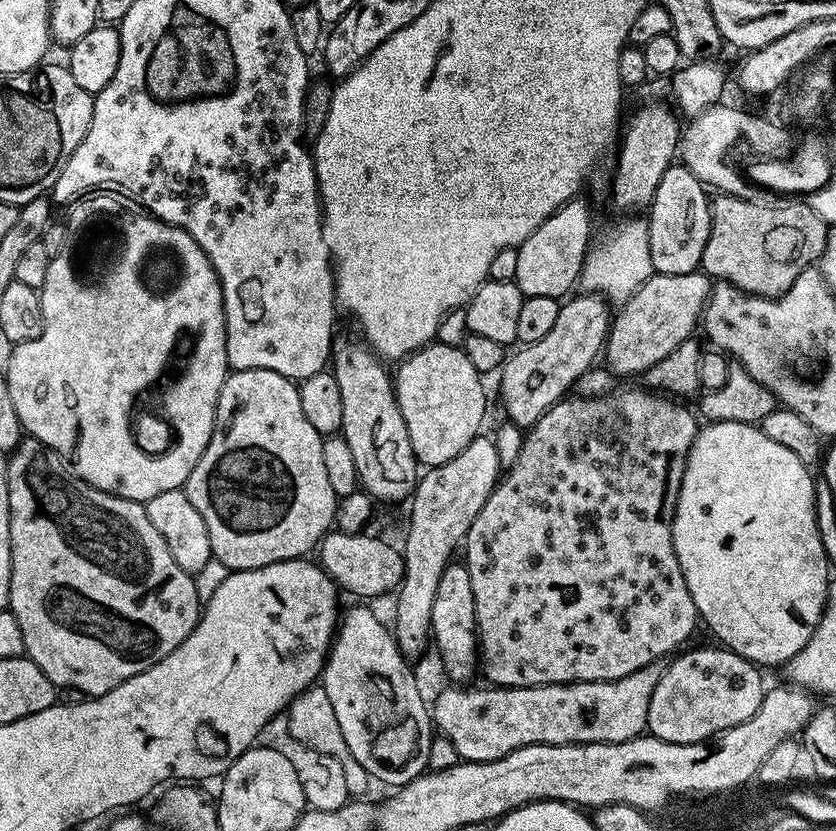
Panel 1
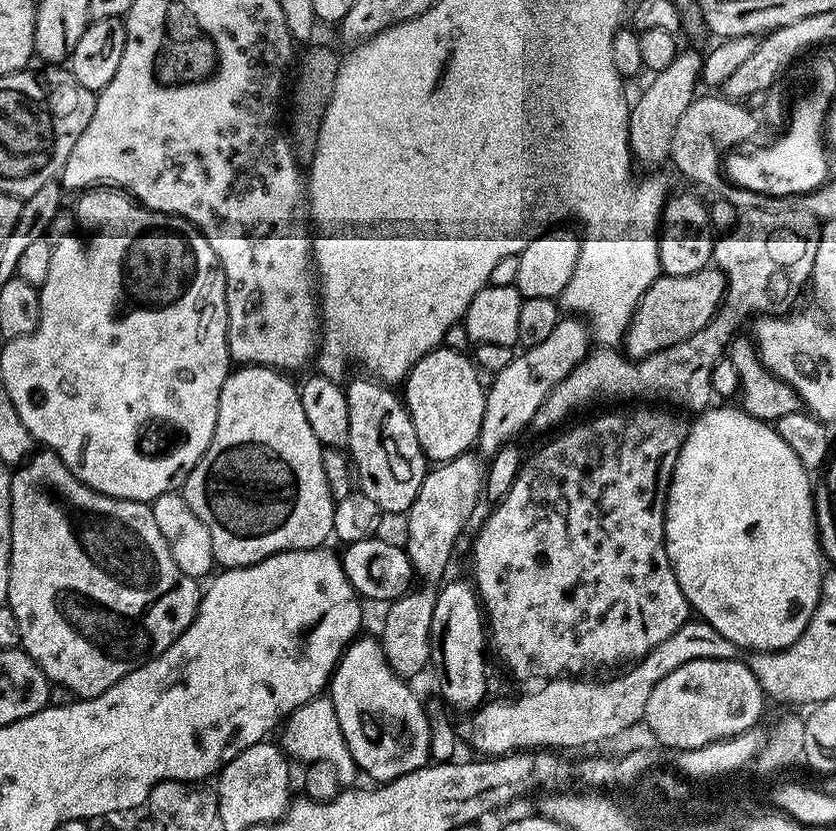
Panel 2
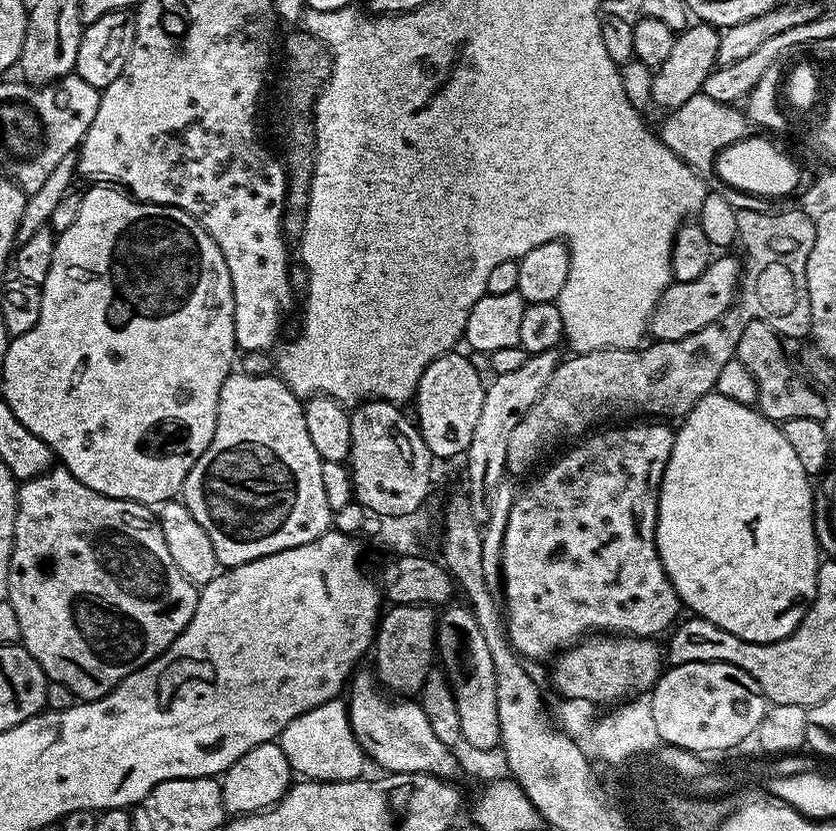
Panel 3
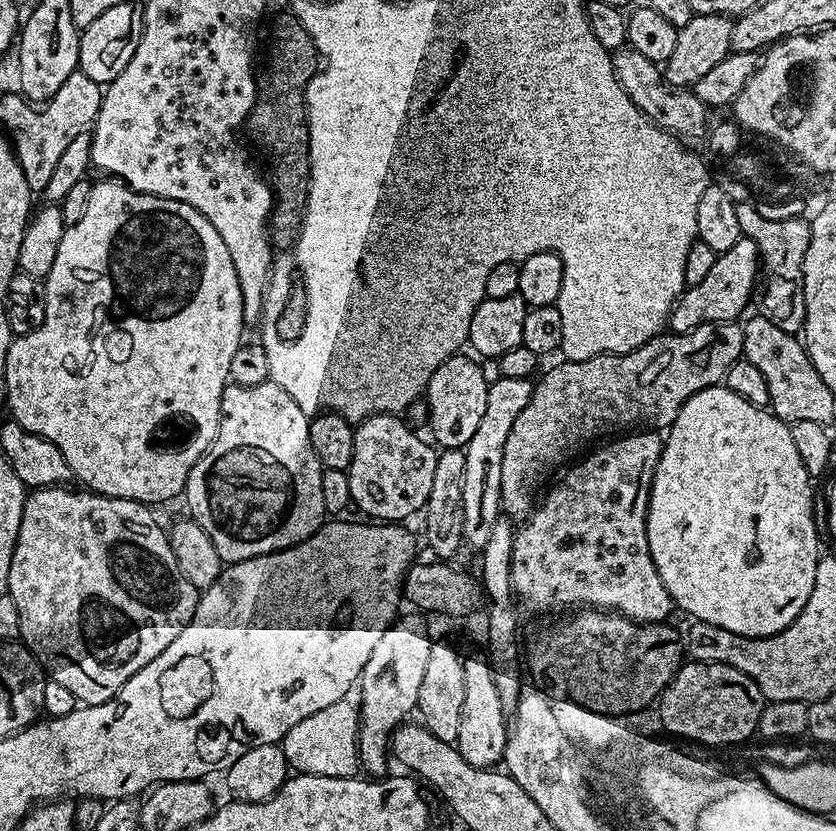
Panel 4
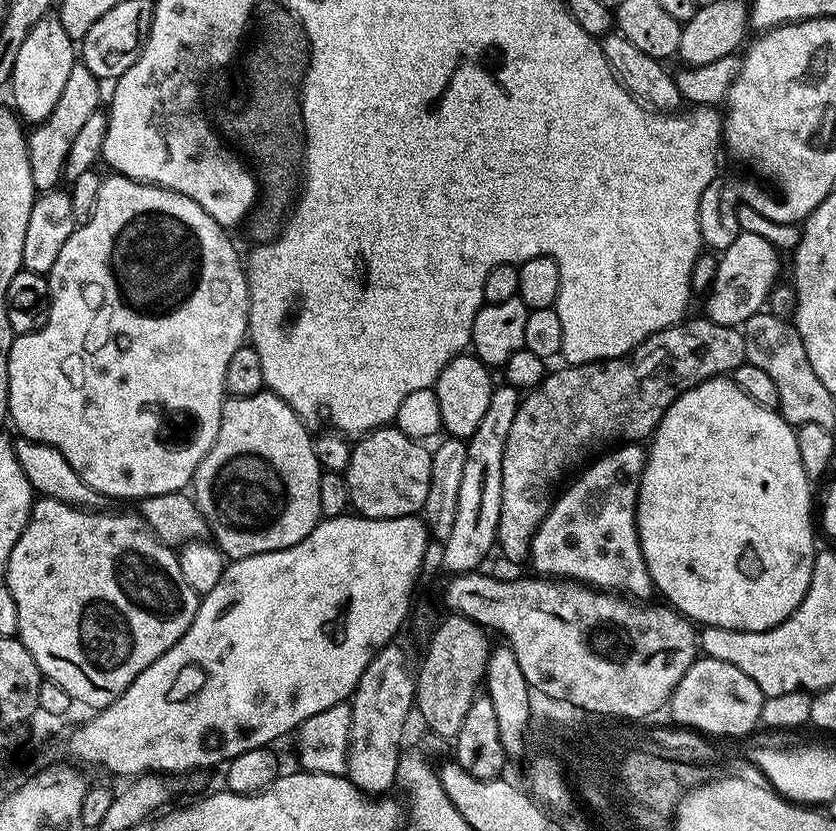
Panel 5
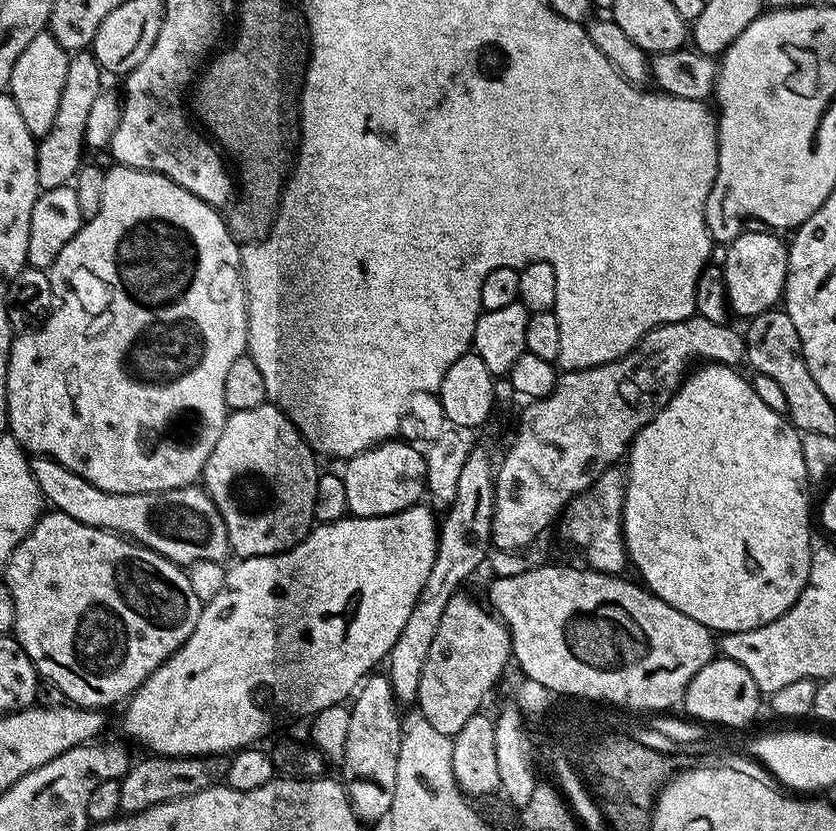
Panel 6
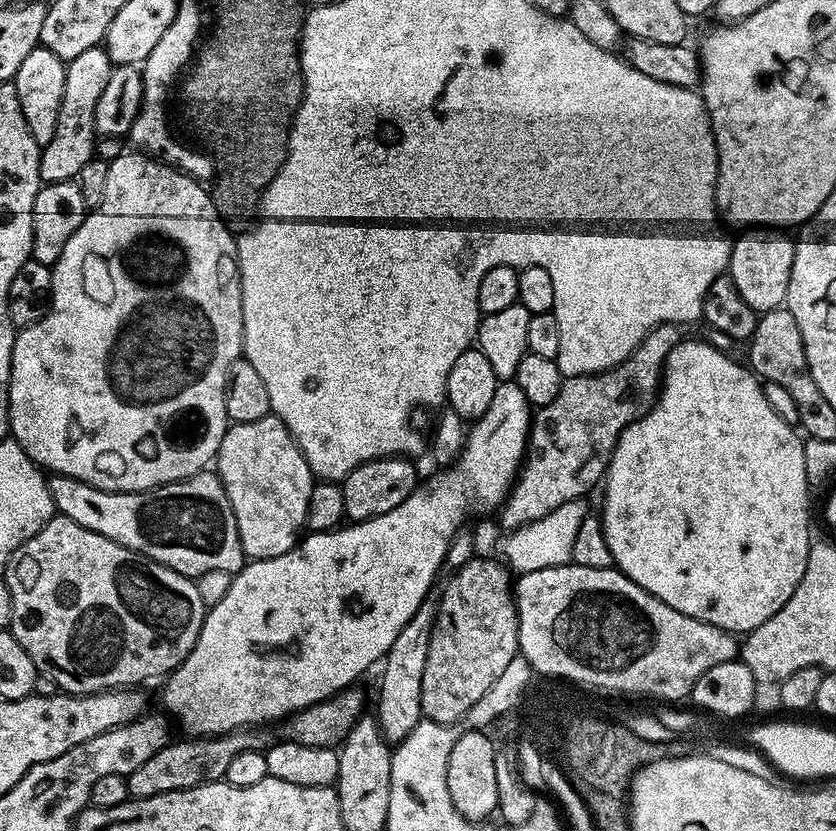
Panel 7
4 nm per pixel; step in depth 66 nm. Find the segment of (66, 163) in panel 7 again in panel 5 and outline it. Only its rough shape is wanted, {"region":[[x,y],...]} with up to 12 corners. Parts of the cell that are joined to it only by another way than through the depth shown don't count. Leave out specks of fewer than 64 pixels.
{"region":[[82,62],[50,118],[27,133],[37,193],[61,183],[66,154],[101,107]]}

